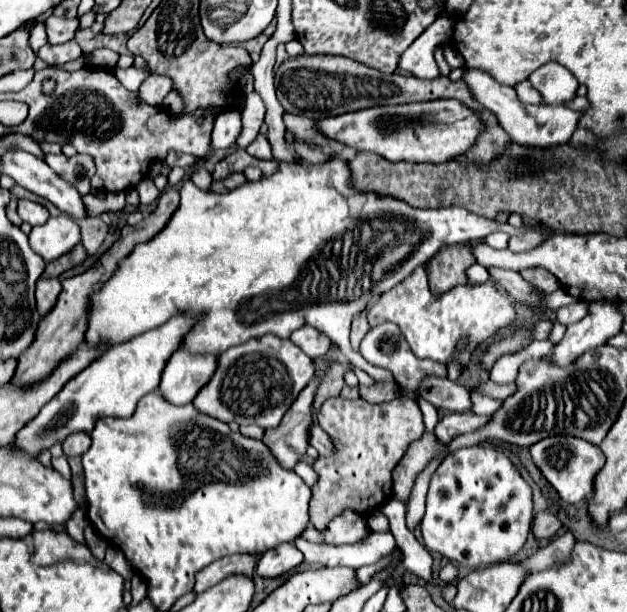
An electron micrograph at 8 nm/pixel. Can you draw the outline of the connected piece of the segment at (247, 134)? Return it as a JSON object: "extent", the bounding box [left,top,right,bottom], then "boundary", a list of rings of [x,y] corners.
{"extent":[236,92,266,148],"boundary":[[[256,92],[248,94],[246,106],[242,110],[242,134],[236,142],[238,148],[246,148],[258,136],[258,130],[264,122],[264,114],[266,114],[266,106],[264,106],[262,98],[256,96]]]}

